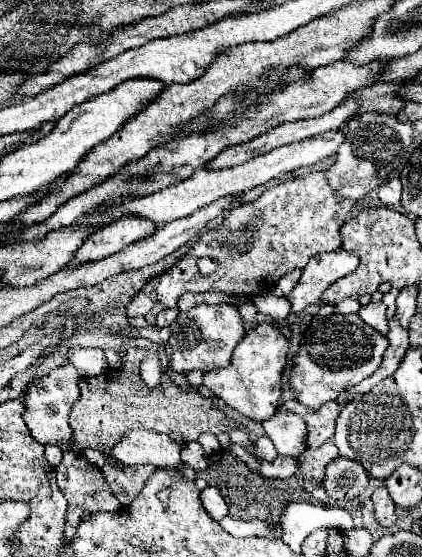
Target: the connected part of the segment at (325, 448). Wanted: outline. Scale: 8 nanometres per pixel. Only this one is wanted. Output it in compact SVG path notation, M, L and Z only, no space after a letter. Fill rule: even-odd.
M330 438L328 442L324 442L318 448L306 448L298 460L302 466L304 478L308 478L314 484L320 484L320 480L324 480L326 464L332 462L334 458L338 458L338 448L336 448L334 440Z

